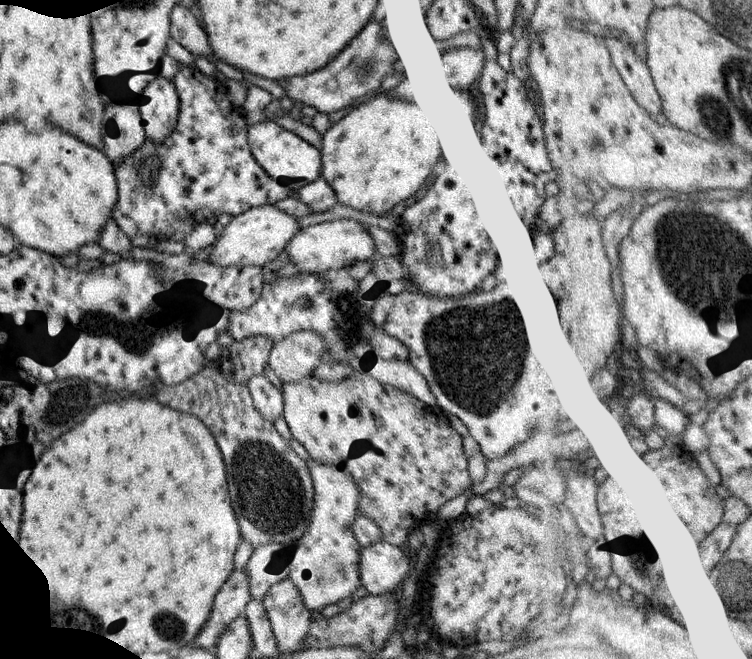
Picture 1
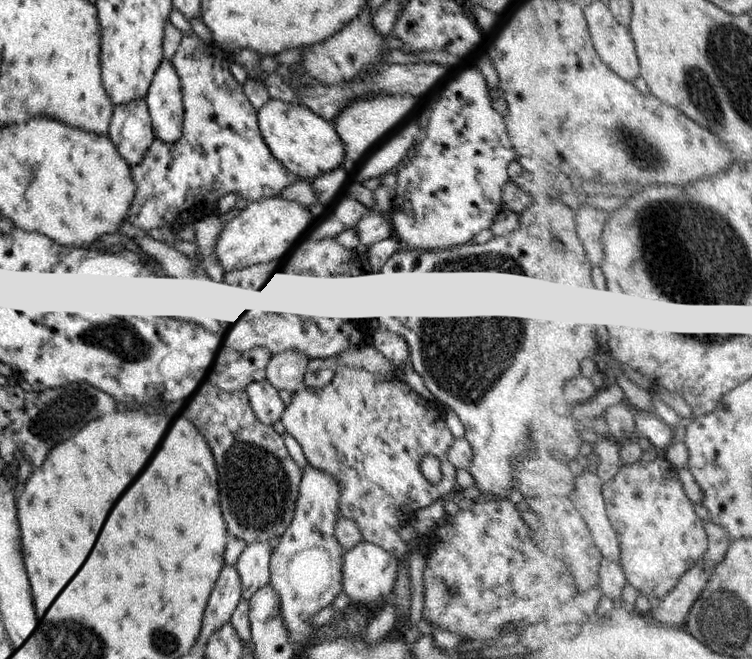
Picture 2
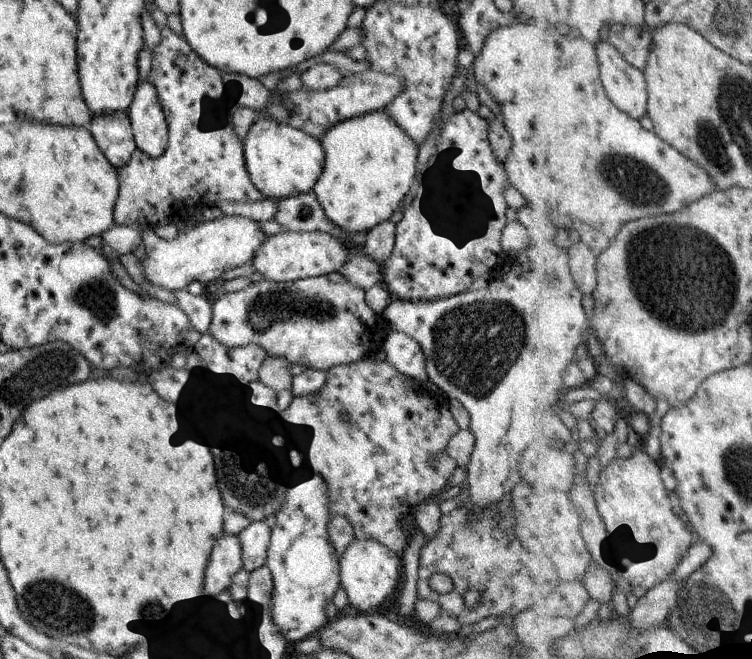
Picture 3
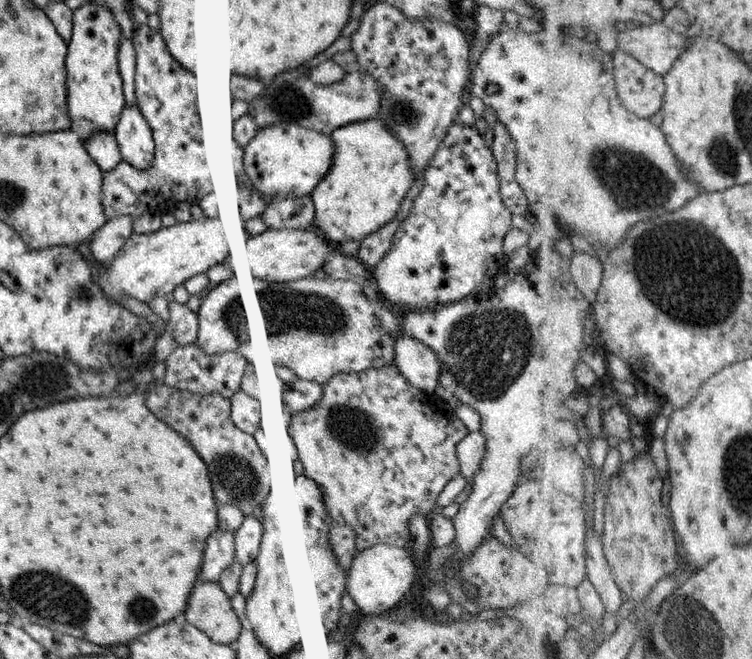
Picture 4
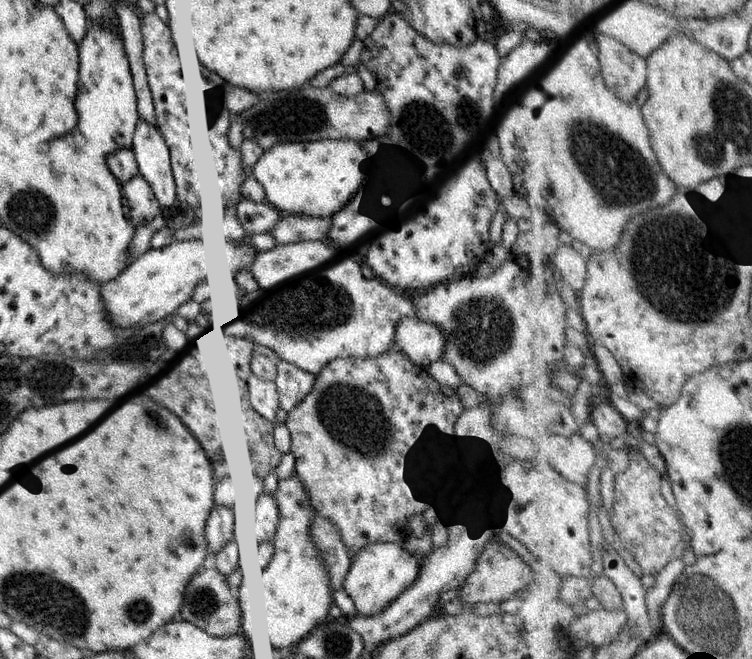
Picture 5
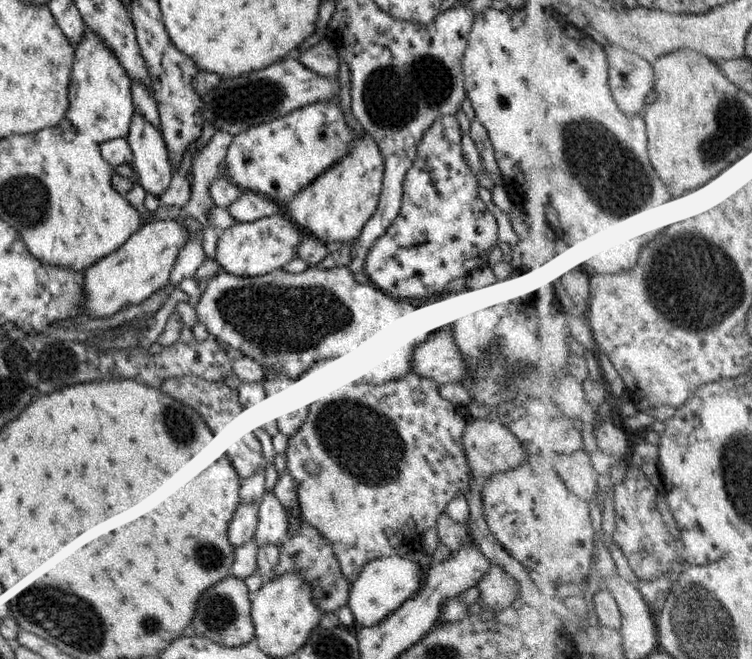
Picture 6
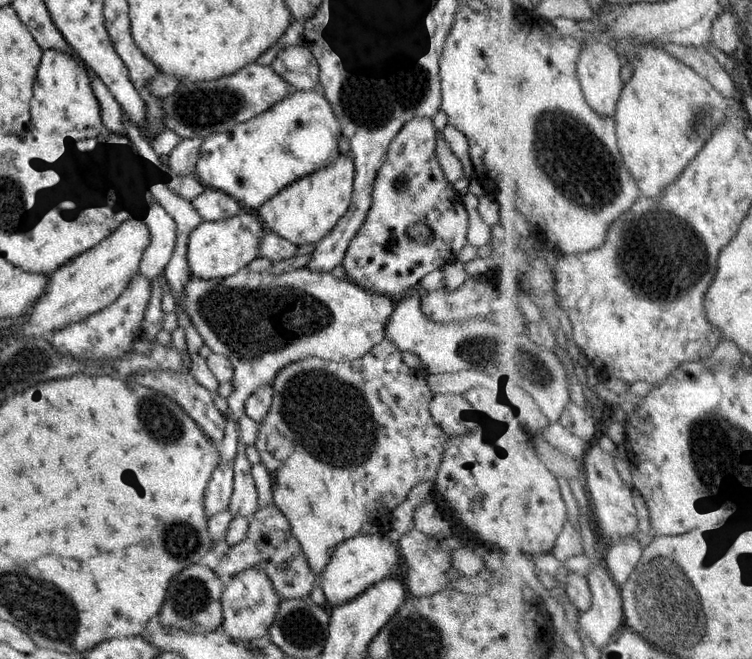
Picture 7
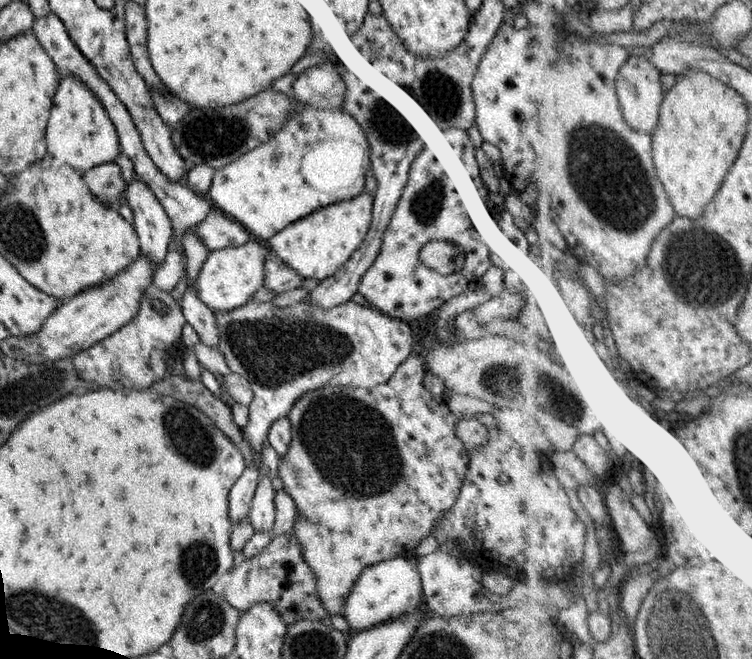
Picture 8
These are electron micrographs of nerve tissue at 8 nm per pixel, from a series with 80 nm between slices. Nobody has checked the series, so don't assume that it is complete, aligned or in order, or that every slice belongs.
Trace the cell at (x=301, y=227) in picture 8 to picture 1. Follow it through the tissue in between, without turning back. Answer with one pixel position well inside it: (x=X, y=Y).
(x=378, y=153)

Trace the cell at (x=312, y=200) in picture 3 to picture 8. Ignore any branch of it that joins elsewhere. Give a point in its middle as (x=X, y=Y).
(x=218, y=231)

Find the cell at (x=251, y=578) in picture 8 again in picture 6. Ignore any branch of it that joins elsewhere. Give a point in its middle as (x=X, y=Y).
(x=305, y=551)

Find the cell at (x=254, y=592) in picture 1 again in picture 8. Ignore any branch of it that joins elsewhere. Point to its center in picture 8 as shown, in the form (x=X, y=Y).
(x=261, y=512)

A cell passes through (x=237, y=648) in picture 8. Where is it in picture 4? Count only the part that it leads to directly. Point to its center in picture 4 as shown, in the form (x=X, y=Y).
(x=286, y=607)

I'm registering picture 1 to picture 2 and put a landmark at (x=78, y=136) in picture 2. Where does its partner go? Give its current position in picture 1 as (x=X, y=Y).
(x=66, y=143)

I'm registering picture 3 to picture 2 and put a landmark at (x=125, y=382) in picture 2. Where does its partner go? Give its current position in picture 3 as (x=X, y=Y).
(x=101, y=348)

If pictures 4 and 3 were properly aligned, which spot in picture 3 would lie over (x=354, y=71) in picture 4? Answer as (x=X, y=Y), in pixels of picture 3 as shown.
(x=349, y=72)

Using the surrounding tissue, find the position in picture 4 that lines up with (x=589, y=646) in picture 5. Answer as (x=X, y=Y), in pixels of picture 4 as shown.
(x=575, y=656)

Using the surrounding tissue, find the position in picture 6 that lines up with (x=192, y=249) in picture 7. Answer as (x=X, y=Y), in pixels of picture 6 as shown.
(x=217, y=252)

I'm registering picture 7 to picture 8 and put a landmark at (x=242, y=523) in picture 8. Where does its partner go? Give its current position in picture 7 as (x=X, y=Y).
(x=224, y=501)

